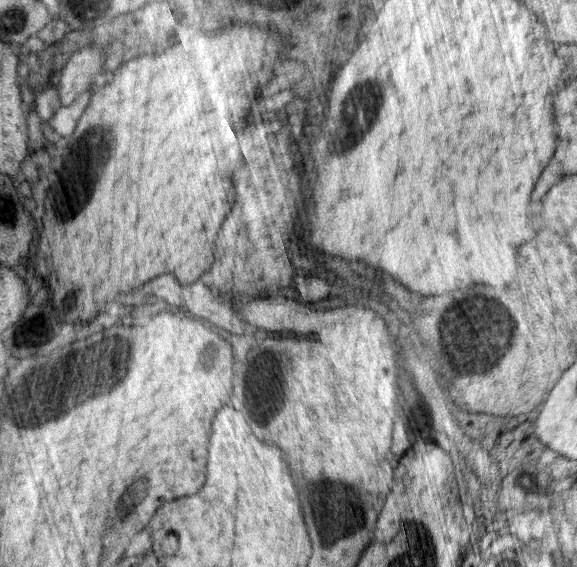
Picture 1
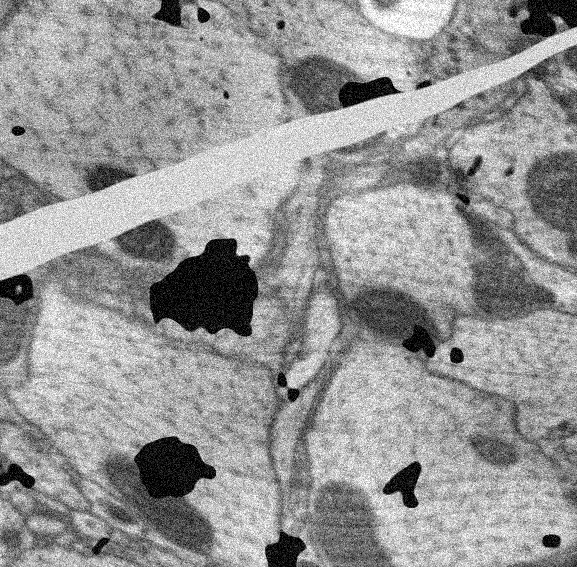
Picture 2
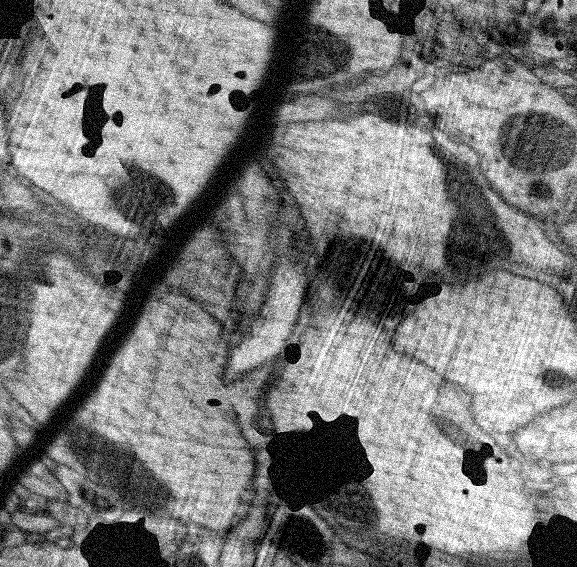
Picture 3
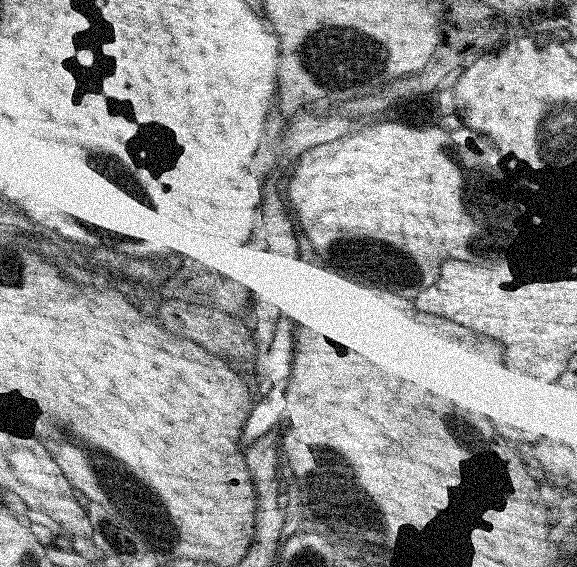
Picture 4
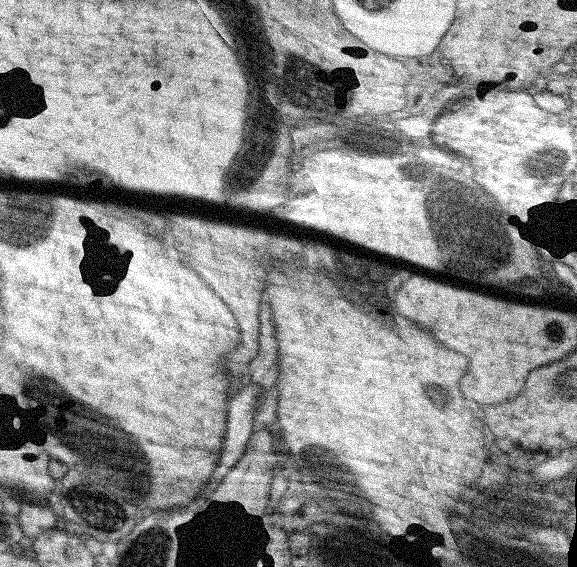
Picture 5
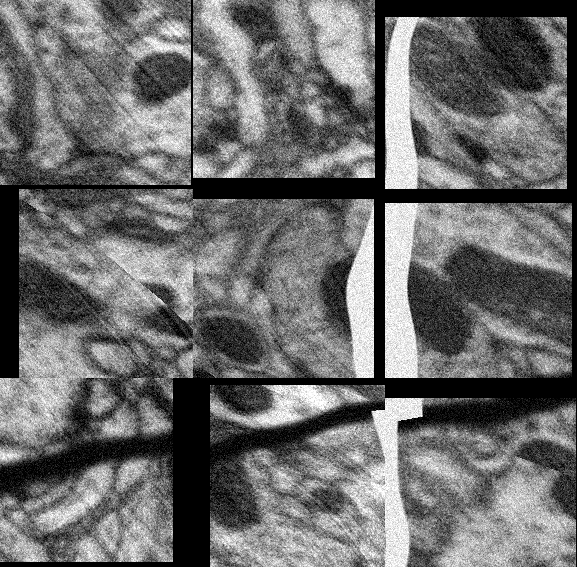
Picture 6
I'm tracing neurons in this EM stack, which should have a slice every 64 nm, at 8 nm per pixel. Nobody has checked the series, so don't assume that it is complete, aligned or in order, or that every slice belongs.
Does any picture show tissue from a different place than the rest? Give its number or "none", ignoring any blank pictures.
6

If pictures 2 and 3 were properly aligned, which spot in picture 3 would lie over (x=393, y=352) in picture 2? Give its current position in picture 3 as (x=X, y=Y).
(x=363, y=333)

